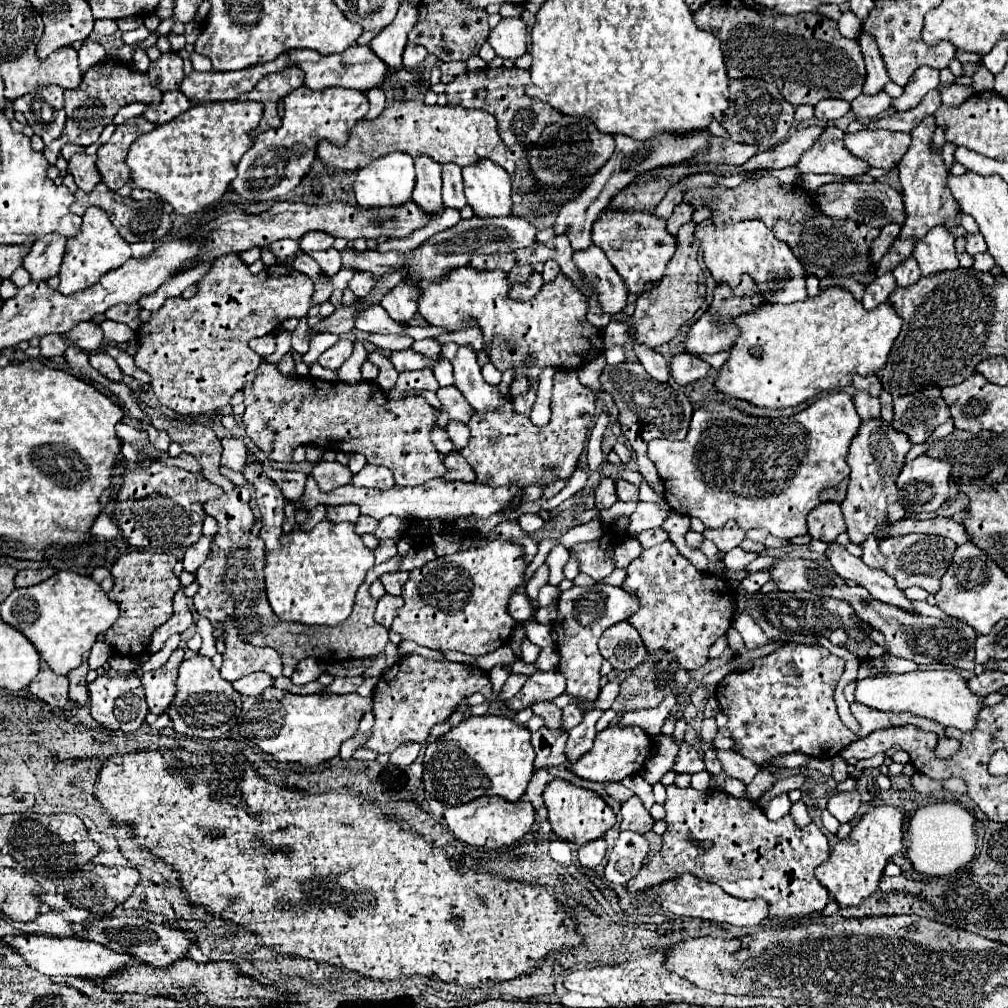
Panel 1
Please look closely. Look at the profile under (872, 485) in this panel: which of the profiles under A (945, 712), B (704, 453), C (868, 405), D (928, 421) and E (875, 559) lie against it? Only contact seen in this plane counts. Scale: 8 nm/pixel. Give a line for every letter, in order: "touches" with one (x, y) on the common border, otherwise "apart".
A: apart
B: touches (849, 448)
C: touches (870, 418)
D: touches (901, 432)
E: touches (867, 538)

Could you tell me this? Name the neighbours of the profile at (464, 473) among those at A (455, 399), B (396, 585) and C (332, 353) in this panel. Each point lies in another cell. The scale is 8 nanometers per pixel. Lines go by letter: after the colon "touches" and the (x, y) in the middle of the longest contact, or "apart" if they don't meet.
A: apart
B: apart
C: apart

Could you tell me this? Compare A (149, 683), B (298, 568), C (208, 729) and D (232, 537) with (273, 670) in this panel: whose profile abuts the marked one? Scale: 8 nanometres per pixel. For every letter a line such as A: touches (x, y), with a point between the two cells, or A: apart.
A: apart
B: apart
C: touches (222, 677)
D: touches (252, 644)

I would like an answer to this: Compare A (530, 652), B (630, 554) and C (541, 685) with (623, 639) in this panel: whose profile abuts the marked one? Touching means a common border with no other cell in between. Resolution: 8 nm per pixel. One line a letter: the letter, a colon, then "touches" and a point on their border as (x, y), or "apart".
A: apart
B: apart
C: apart

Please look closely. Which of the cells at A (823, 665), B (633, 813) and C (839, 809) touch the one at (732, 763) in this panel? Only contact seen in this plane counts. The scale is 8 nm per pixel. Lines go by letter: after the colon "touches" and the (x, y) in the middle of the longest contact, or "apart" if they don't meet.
A: touches (745, 757)
B: apart
C: apart

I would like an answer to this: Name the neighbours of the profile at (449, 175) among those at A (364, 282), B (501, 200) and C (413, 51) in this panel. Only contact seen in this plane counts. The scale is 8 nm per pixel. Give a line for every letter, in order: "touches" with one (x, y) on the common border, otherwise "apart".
A: apart
B: touches (463, 187)
C: apart

